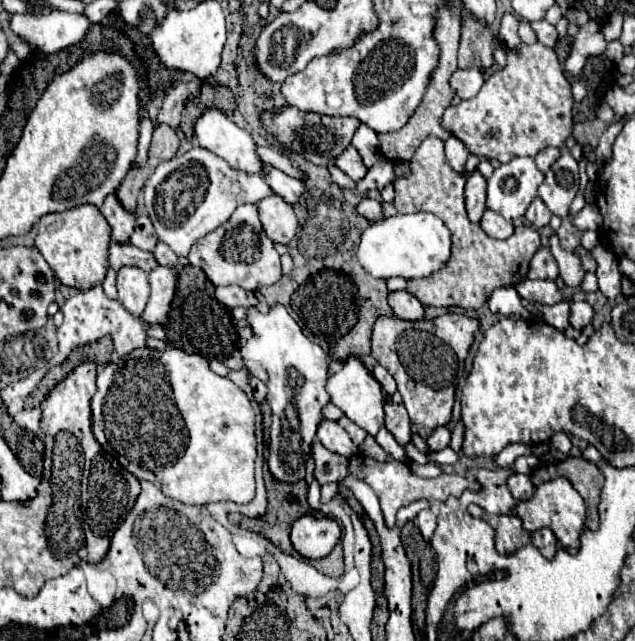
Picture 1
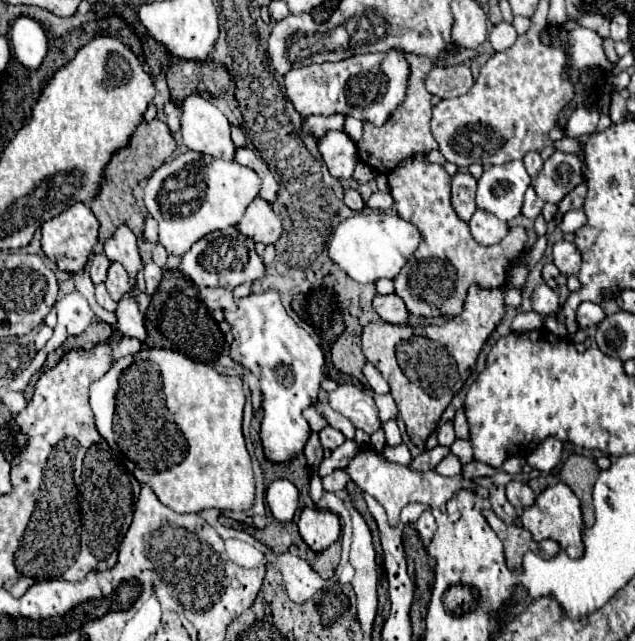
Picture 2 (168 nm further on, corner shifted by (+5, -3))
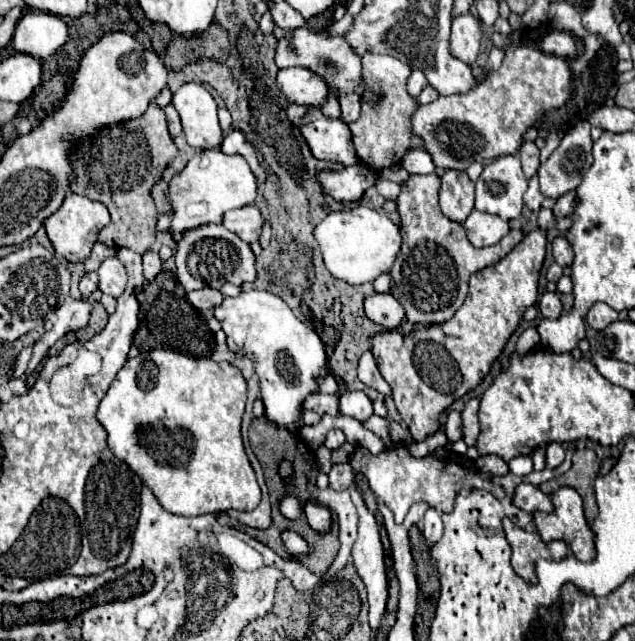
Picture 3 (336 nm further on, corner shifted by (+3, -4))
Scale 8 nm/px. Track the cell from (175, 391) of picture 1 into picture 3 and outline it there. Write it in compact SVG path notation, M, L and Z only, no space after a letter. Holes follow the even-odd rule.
M155 349L127 359L101 399L97 419L107 431L107 445L113 455L141 477L165 511L187 517L229 509L251 511L259 505L261 491L241 441L245 393L245 379L231 363L217 363L209 357L193 359L175 351Z

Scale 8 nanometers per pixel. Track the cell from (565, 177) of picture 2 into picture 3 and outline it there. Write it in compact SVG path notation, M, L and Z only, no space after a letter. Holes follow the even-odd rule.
M579 121L575 127L571 127L565 137L561 139L559 147L551 153L551 157L539 167L539 183L541 183L541 193L545 197L551 197L551 199L557 199L561 197L563 193L569 193L569 191L575 191L583 179L583 175L587 173L587 169L591 167L593 163L593 155L591 155L591 147L593 147L593 141L591 141L591 135L589 135L589 129L591 125L587 121Z

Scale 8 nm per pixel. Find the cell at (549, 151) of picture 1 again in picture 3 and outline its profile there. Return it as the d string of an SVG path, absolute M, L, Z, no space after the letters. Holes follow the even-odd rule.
M525 141L519 149L519 159L521 159L521 167L527 179L531 179L537 169L539 169L539 149L533 141Z

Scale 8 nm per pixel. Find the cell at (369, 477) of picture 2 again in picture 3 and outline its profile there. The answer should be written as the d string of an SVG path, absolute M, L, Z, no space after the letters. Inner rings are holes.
M405 445L385 449L379 455L371 455L367 449L355 449L351 465L355 471L367 477L371 491L395 513L395 523L403 523L409 507L419 501L425 501L439 513L453 511L455 497L461 491L461 473L463 473L463 489L479 489L483 485L481 475L475 473L473 469L463 467L457 461L451 463L451 459L439 459L435 455L425 455L417 459L409 453Z

